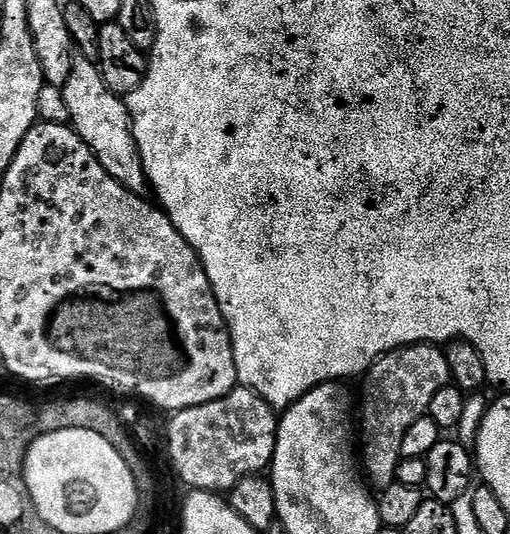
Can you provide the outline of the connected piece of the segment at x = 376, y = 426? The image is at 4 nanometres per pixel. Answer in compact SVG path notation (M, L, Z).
M437 345L402 346L383 354L366 371L361 382L362 466L366 469L369 485L381 492L396 480L398 464L403 459L404 432L408 432L416 420L427 417L436 392L451 385L450 365L445 349Z

